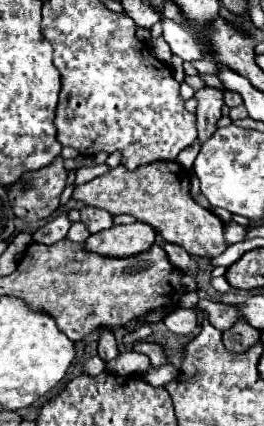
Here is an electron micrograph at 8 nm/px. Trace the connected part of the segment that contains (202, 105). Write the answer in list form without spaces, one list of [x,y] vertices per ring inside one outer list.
[[[201,88],[195,92],[195,98],[199,102],[197,106],[197,140],[199,144],[207,142],[215,130],[217,130],[217,120],[221,118],[221,108],[223,108],[223,92],[217,88]]]

